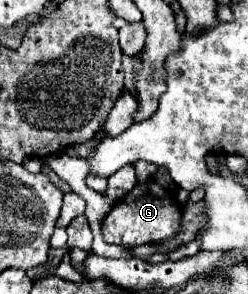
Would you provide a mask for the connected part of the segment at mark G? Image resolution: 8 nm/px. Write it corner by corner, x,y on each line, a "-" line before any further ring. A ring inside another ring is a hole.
153,180
137,184
121,202
113,206
113,210
105,216
101,224
103,240
109,244
119,244
125,248
135,248
143,244
155,244
179,232
183,210
181,206

